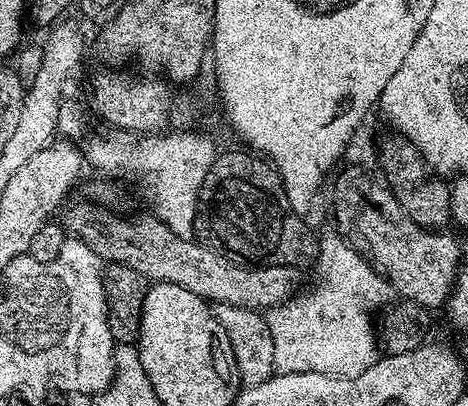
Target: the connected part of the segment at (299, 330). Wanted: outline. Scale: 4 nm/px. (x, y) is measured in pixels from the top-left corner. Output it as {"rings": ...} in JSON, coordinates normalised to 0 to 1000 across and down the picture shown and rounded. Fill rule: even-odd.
{"rings":[[[712,579],[688,586],[682,658],[694,665],[694,677],[679,682],[677,700],[662,717],[645,714],[596,754],[573,759],[571,783],[579,840],[588,840],[594,916],[647,921],[671,914],[690,924],[752,929],[776,919],[776,909],[808,882],[801,786],[788,773],[833,744],[835,709],[821,675],[810,672],[761,606],[754,608],[744,608]]]}

